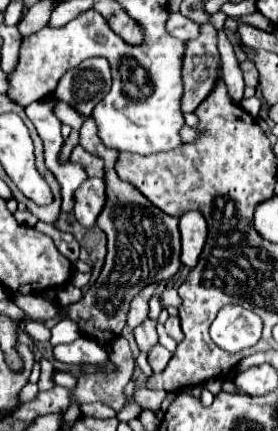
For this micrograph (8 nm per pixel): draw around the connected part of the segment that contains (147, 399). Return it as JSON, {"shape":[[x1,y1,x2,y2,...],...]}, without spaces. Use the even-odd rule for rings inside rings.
{"shape":[[137,389,131,397,131,401,135,401,141,409,149,409,153,413,159,411,161,401,165,399,165,391,149,391,149,389]]}

